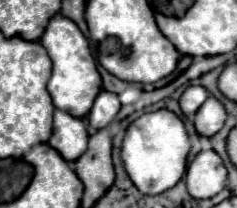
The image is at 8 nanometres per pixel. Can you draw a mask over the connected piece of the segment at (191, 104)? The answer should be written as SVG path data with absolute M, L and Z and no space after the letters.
M190 85L186 87L186 91L180 97L180 109L188 115L188 113L196 113L200 109L200 105L206 101L208 93L206 89L202 89L202 85Z

